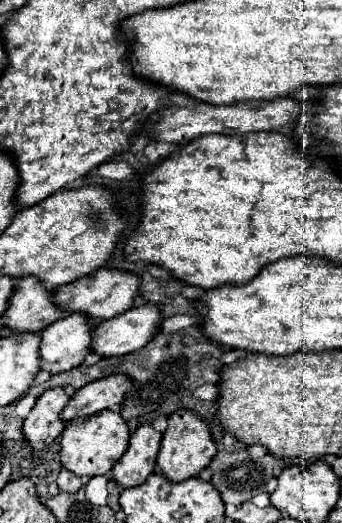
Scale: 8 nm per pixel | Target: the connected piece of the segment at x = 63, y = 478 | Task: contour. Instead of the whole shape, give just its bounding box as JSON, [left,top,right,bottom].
[58,471,82,493]

